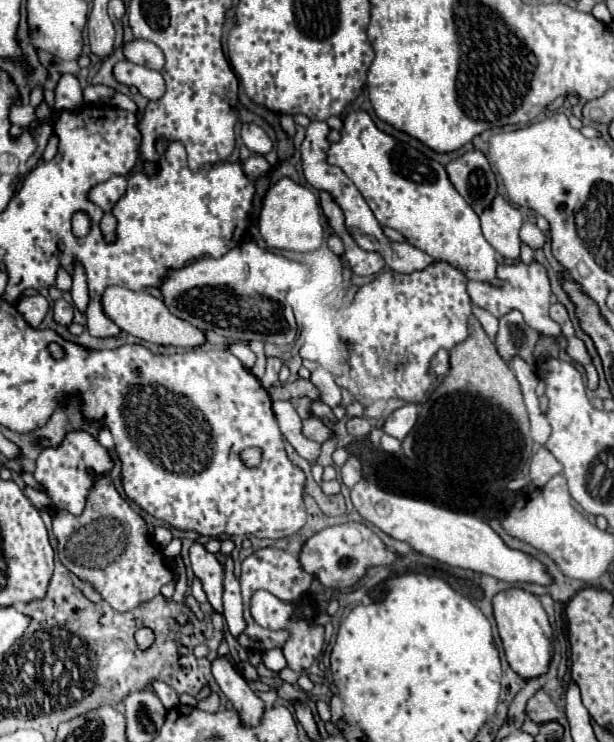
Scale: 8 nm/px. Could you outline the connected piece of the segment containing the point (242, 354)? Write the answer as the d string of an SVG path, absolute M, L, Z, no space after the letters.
M236 342L236 344L230 344L228 350L246 366L246 368L252 368L252 364L256 362L256 354L242 342Z

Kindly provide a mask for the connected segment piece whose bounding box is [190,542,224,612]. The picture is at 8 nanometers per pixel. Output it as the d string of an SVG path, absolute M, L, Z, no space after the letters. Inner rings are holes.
M194 542L190 546L190 560L192 560L194 576L202 582L202 588L204 588L214 612L222 612L222 590L224 590L222 564L218 562L218 558L214 554L206 552L200 542Z

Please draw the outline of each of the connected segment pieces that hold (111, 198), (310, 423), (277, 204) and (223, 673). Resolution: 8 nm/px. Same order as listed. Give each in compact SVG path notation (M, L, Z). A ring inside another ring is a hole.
M112 176L110 180L96 184L88 192L88 200L94 202L96 206L100 206L104 212L110 212L124 192L126 192L126 178L124 176Z
M318 418L302 420L302 434L314 442L326 442L330 438L330 430Z
M282 178L276 182L264 198L260 212L260 234L270 248L292 250L292 252L312 252L324 242L324 226L320 220L318 198L304 186Z
M224 656L214 660L212 674L220 690L226 694L226 698L232 702L234 710L238 712L242 726L260 724L264 716L264 702L250 690L244 676L240 676Z

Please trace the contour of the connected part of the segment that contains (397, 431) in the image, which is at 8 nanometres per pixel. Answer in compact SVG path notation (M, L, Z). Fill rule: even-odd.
M404 404L402 408L398 408L390 414L390 418L384 422L382 430L388 432L390 436L398 438L398 440L404 440L406 434L414 428L416 420L418 420L418 406L416 404Z

